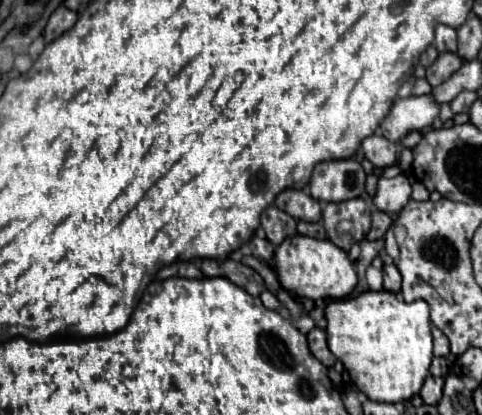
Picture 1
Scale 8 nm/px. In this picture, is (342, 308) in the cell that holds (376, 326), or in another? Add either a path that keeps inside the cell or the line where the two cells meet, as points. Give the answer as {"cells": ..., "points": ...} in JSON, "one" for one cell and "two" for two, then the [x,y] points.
{"cells":"one","points":[[373,321]]}

